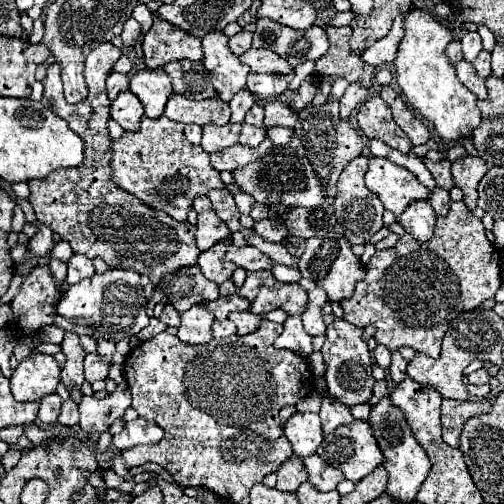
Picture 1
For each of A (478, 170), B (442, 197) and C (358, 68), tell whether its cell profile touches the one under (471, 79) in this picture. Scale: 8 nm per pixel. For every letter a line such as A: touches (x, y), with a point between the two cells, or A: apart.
A: apart
B: apart
C: apart

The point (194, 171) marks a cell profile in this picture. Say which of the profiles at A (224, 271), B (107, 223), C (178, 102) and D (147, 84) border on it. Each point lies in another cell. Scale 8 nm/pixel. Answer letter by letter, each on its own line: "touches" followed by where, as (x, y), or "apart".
A: apart
B: touches (133, 194)
C: touches (171, 119)
D: touches (154, 118)

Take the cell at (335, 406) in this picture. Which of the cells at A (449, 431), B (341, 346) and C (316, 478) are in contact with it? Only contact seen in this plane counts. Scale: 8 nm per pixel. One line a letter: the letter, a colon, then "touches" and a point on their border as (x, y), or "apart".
A: apart
B: touches (337, 399)
C: apart

